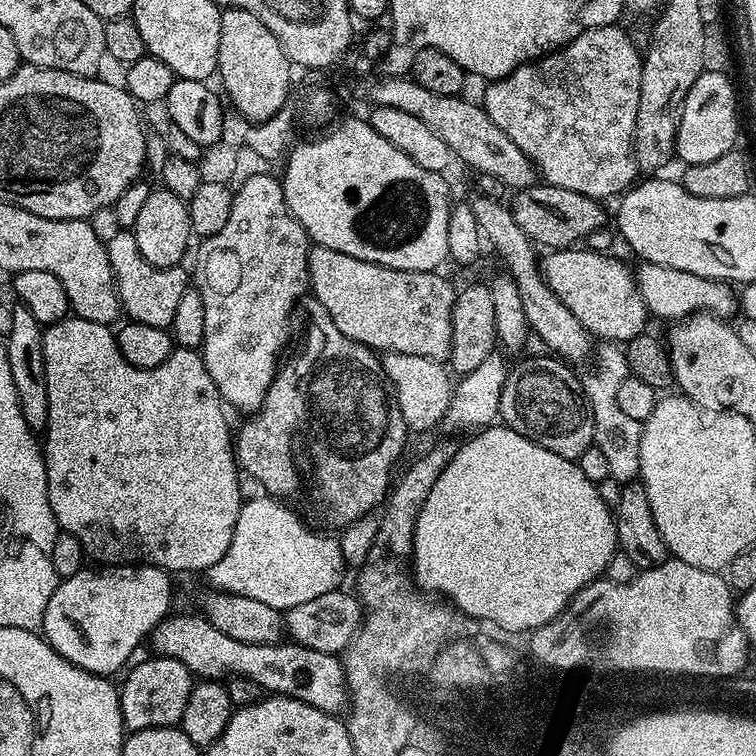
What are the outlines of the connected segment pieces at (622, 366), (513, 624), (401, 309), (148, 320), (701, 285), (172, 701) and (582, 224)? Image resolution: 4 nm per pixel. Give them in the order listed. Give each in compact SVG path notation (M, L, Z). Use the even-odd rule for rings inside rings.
M606 344L601 348L603 350L598 358L596 374L584 374L582 378L582 391L594 418L593 445L605 455L606 462L609 463L611 479L623 484L633 483L640 472L643 421L627 417L619 409L617 402L618 389L630 374L627 353L623 349L618 350L619 347L614 344Z
M489 426L477 431L473 436L476 436L473 440L468 440L465 444L461 443L457 447L454 458L442 470L438 482L434 482L434 490L430 490L418 514L410 557L410 572L417 589L428 594L441 592L444 596L452 596L451 603L466 615L473 616L475 619L490 619L513 633L528 634L550 623L567 608L572 597L578 595L587 584L594 583L607 573L610 558L618 550L616 521L613 513L602 502L599 487L592 484L590 478L586 478L586 474L582 474L579 463L538 446L512 428Z
M319 246L309 247L308 250L308 283L310 285L311 295L318 301L322 302L322 306L326 306L326 314L330 314L330 318L334 318L334 326L338 326L338 330L342 330L342 334L346 334L346 338L350 338L356 344L364 344L367 348L375 350L377 353L397 352L398 354L418 354L418 358L430 358L431 360L447 361L452 355L452 311L454 310L454 302L456 301L457 289L452 288L452 284L446 277L440 276L439 271L435 272L403 272L402 270L394 270L387 268L381 264L374 262L366 262L358 258L350 258L350 254L342 254L338 250L330 250Z
M122 230L106 243L110 270L114 270L123 315L131 322L142 322L146 326L171 329L174 314L178 310L178 302L190 287L189 269L187 272L184 266L159 268L146 262L146 258L142 258L142 250L138 250L138 238L132 230Z
M641 263L635 269L636 284L640 287L640 293L644 304L653 317L667 322L679 322L687 320L693 314L711 314L721 318L738 308L738 296L731 283L723 280L711 280L702 278L698 274L690 274L686 270L674 270L670 266L658 266L657 264Z
M153 655L151 659L144 660L141 664L133 663L127 669L125 684L118 688L124 727L129 733L141 732L147 728L170 728L179 725L186 710L186 702L190 702L194 683L191 670L174 658Z
M537 182L528 188L519 189L516 196L510 200L512 217L518 226L537 246L548 250L559 250L579 245L582 238L587 238L592 232L605 227L604 207L599 200L586 194L578 194L578 190L562 190L553 184Z

